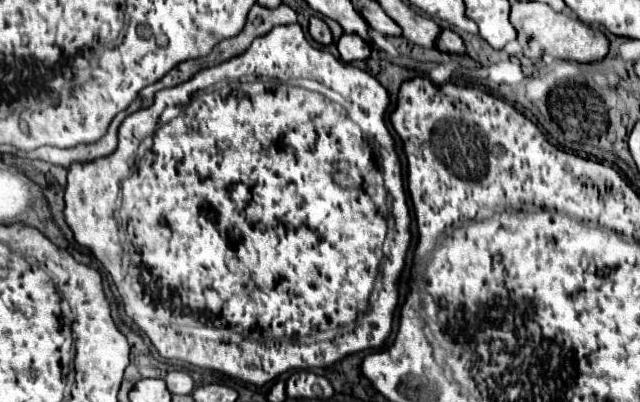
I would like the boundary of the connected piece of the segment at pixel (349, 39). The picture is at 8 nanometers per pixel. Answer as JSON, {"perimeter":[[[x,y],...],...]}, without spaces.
{"perimeter":[[[343,33],[337,41],[337,49],[343,61],[355,61],[355,59],[367,59],[371,55],[371,47],[361,37],[355,37],[355,33]]]}

